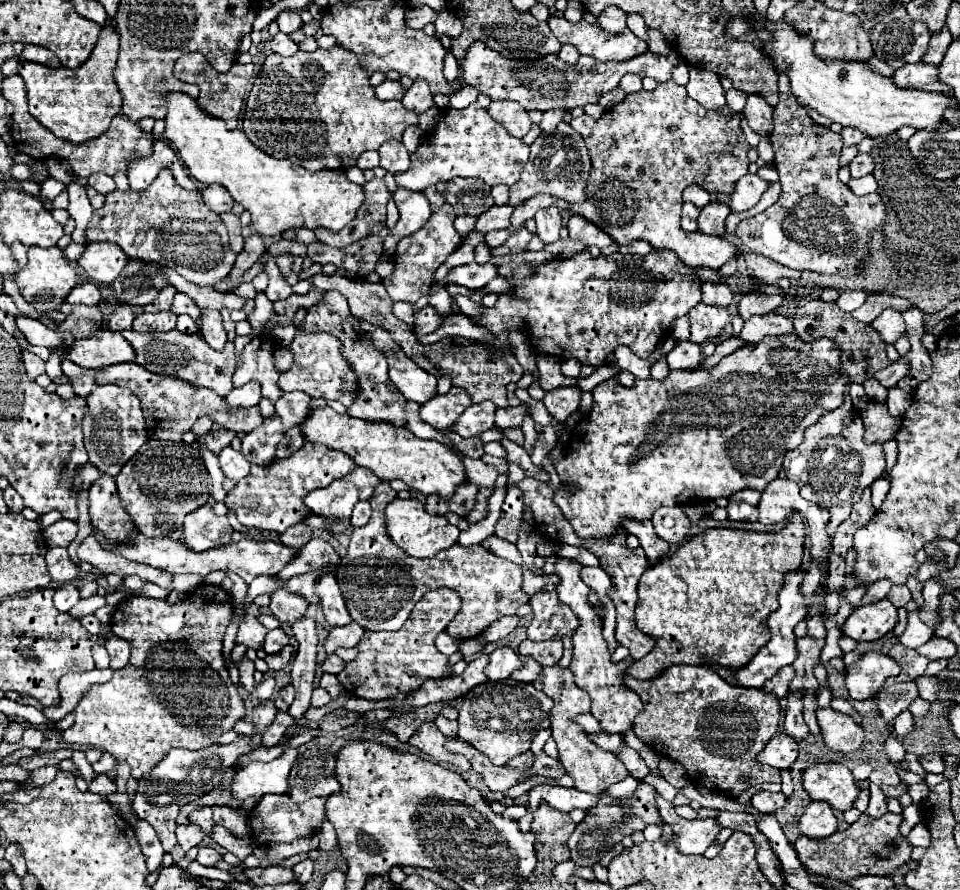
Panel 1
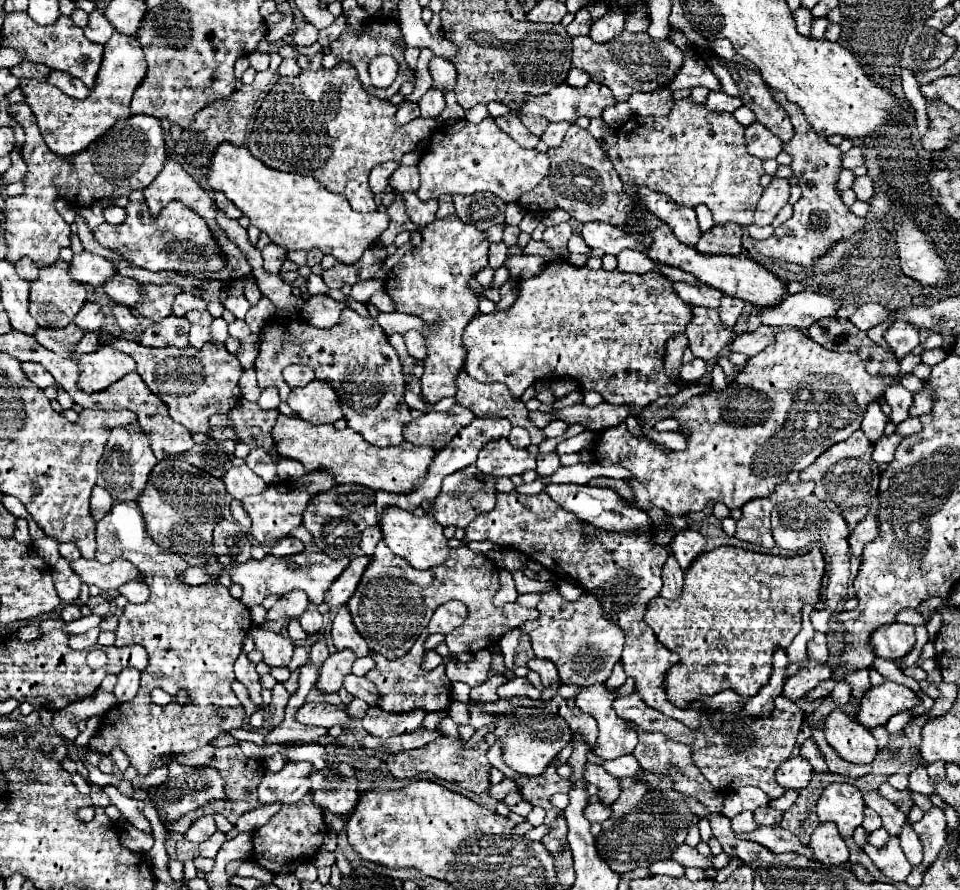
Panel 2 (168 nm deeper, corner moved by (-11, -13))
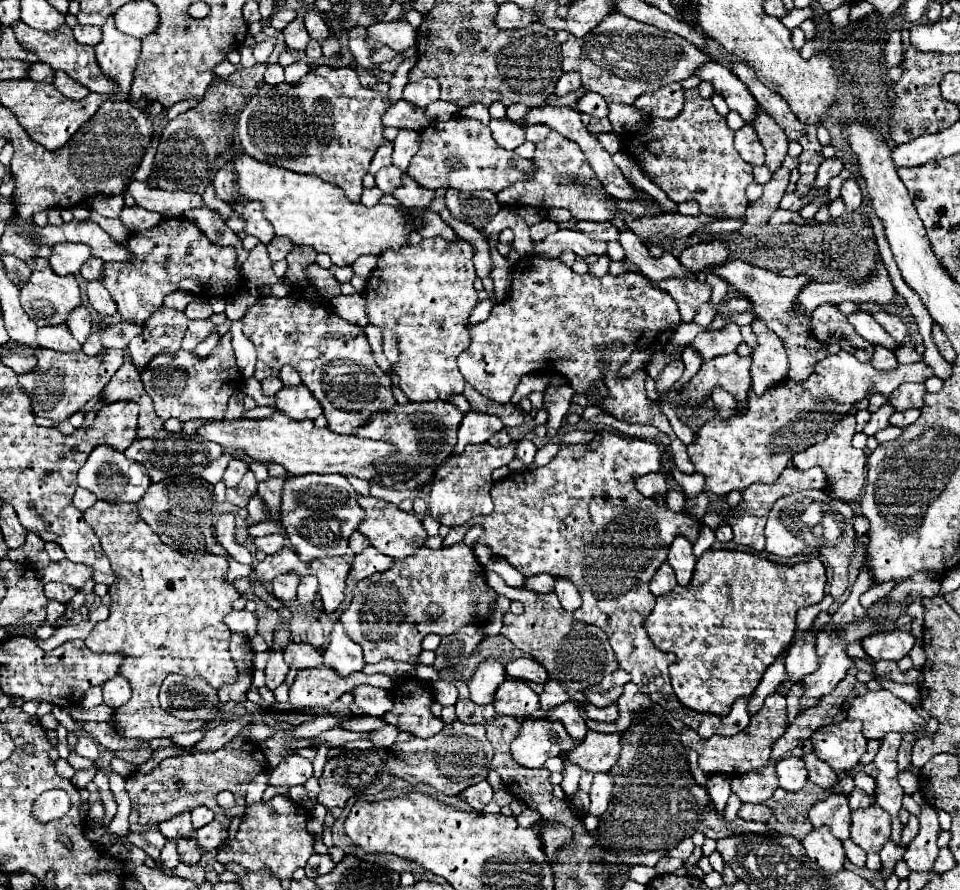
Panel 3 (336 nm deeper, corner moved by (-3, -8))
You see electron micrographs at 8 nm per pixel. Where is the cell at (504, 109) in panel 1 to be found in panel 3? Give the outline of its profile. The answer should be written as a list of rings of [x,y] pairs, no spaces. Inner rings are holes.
[[[509,118],[491,120],[489,128],[491,128],[497,144],[505,150],[515,150],[517,146],[521,146],[525,142],[525,128]]]

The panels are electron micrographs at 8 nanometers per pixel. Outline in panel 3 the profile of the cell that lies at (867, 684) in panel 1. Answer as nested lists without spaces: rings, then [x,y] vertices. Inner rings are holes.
[[[889,690],[865,692],[863,696],[853,698],[847,718],[861,720],[865,738],[877,740],[881,740],[887,732],[903,734],[925,724],[923,718],[913,710],[913,706],[903,702]]]

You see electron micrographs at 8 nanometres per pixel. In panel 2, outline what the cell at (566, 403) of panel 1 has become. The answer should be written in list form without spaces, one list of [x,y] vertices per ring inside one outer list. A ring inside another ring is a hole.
[[[555,419],[555,421],[551,421],[545,429],[543,429],[543,433],[547,435],[547,437],[561,437],[565,431],[567,431],[567,423],[565,421],[561,421],[561,419]]]

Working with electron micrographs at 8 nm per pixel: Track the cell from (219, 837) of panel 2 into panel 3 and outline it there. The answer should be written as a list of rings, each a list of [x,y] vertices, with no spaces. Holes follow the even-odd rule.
[[[217,820],[197,830],[197,844],[203,850],[215,850],[225,838],[227,838],[227,830]]]

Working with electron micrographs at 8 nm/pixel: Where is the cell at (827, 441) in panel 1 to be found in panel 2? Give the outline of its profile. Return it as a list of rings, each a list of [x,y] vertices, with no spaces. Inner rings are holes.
[[[855,431],[851,439],[843,443],[835,443],[833,447],[829,447],[829,451],[825,451],[825,455],[819,455],[815,463],[811,463],[805,471],[799,473],[801,481],[815,481],[813,493],[825,503],[833,505],[833,511],[839,511],[847,519],[849,529],[853,529],[857,521],[861,521],[869,513],[871,505],[877,499],[881,469],[871,459],[871,453],[873,453],[873,445],[865,437],[865,433]]]

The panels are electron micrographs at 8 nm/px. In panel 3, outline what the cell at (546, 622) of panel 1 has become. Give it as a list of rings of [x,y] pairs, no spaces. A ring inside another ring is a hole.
[[[509,586],[507,598],[519,600],[525,606],[525,612],[521,616],[505,614],[501,634],[507,636],[519,650],[539,660],[547,668],[547,672],[569,692],[581,692],[601,682],[607,674],[619,668],[607,634],[601,632],[597,626],[575,620],[573,614],[561,606],[555,592],[541,594]]]

